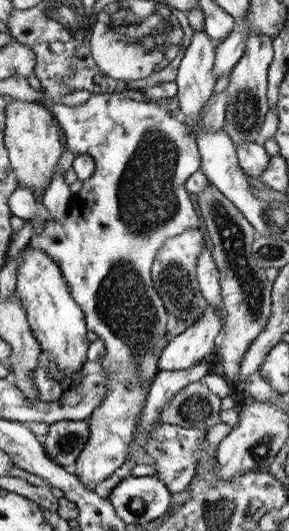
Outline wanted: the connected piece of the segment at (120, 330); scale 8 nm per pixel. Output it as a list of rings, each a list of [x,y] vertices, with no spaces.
[[[124,91],[117,93],[93,93],[89,95],[89,98],[84,103],[76,106],[69,107],[63,104],[52,103],[47,104],[47,109],[53,114],[53,117],[56,118],[56,123],[60,127],[64,149],[71,150],[75,152],[76,155],[87,154],[93,158],[93,173],[91,173],[85,181],[82,181],[81,188],[72,196],[73,204],[71,211],[65,214],[65,218],[61,218],[61,221],[53,222],[49,227],[49,232],[38,233],[32,236],[27,244],[45,250],[46,254],[51,256],[53,262],[59,266],[61,276],[63,276],[63,279],[67,282],[69,295],[81,308],[87,331],[94,332],[105,345],[106,355],[99,361],[101,363],[101,369],[99,371],[106,371],[106,375],[108,375],[108,380],[105,381],[106,397],[102,400],[99,407],[85,419],[87,420],[87,428],[89,428],[89,437],[87,437],[85,441],[81,453],[77,455],[74,466],[70,468],[71,472],[87,489],[93,489],[93,487],[103,479],[108,479],[109,475],[112,475],[113,471],[116,471],[124,463],[126,454],[128,453],[128,443],[132,440],[135,418],[137,417],[137,413],[141,411],[140,404],[143,403],[146,396],[141,385],[145,380],[153,379],[154,375],[158,372],[155,371],[157,369],[156,361],[159,355],[158,349],[161,347],[160,340],[164,339],[164,335],[166,334],[168,315],[167,312],[165,312],[163,304],[161,304],[161,298],[157,296],[157,292],[155,292],[155,288],[153,288],[150,274],[151,265],[157,250],[161,248],[167,238],[180,234],[189,228],[200,228],[199,219],[195,214],[195,209],[193,209],[193,203],[191,203],[185,191],[185,179],[200,169],[200,157],[197,144],[189,135],[186,135],[187,127],[185,127],[182,118],[171,116],[161,104],[157,105],[150,102],[129,99]]]

